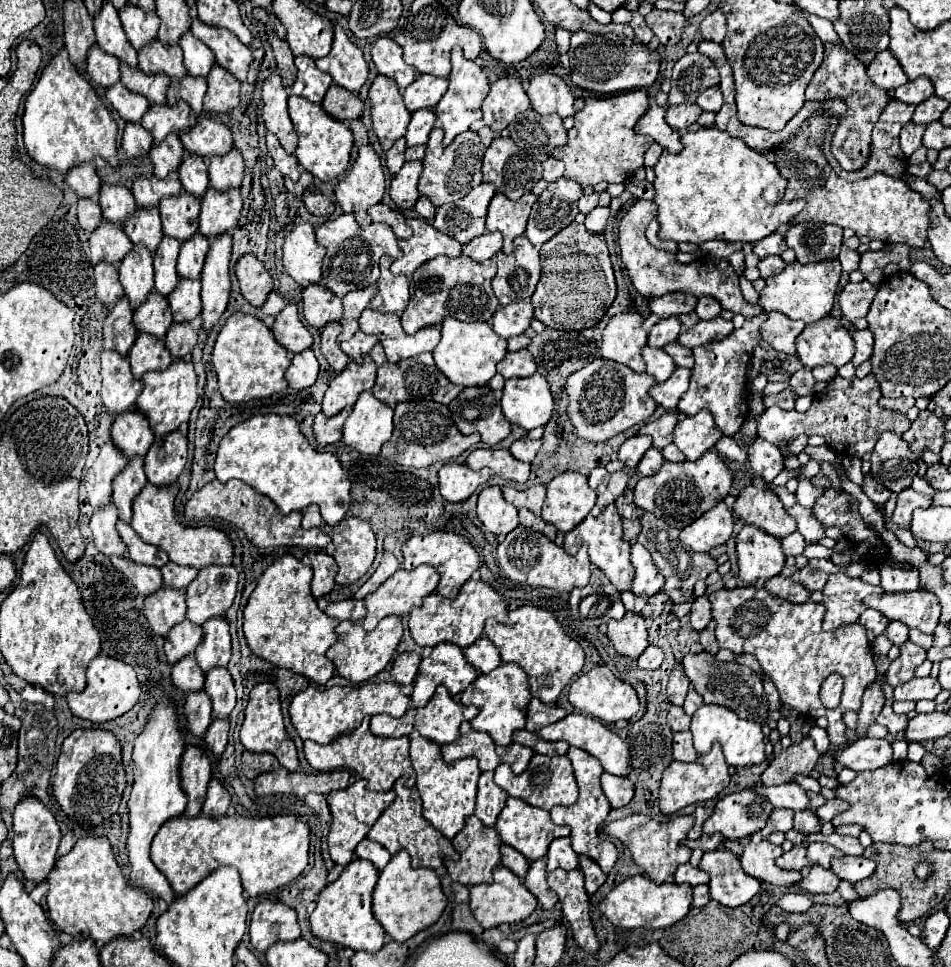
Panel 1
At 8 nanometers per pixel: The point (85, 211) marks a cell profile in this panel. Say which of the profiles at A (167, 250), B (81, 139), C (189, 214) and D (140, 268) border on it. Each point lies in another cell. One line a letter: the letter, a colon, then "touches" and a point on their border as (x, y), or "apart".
A: apart
B: apart
C: apart
D: apart

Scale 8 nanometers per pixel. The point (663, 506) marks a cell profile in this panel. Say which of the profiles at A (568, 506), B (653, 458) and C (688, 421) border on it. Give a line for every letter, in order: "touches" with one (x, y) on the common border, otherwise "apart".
A: apart
B: touches (655, 472)
C: touches (699, 456)

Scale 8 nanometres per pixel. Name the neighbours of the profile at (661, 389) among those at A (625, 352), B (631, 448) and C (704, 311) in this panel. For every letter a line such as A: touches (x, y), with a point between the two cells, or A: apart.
A: apart
B: apart
C: apart

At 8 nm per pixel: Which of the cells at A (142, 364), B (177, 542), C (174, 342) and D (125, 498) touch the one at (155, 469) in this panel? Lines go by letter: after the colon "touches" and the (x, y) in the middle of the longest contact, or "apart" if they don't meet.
A: apart
B: touches (160, 488)
C: apart
D: touches (143, 470)

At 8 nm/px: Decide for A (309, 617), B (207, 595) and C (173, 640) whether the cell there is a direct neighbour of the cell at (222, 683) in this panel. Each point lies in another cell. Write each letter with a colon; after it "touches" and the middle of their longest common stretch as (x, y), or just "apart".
A: apart
B: apart
C: apart

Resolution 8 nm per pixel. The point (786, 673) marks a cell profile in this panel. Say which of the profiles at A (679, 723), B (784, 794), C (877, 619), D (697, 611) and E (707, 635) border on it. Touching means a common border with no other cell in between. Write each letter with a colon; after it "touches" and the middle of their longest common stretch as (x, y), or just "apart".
A: apart
B: apart
C: touches (862, 626)
D: touches (711, 608)
E: touches (714, 634)

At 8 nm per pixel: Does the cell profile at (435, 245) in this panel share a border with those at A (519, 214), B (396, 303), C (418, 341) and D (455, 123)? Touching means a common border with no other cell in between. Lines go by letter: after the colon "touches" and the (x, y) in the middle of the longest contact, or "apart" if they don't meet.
A: apart
B: touches (394, 273)
C: apart
D: apart

